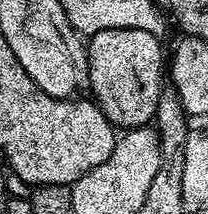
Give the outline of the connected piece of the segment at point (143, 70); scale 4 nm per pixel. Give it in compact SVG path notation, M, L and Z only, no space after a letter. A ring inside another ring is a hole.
M129 29L99 31L88 38L88 88L93 89L92 96L103 115L118 130L132 131L148 126L154 120L163 86L161 44L162 38L151 31Z

